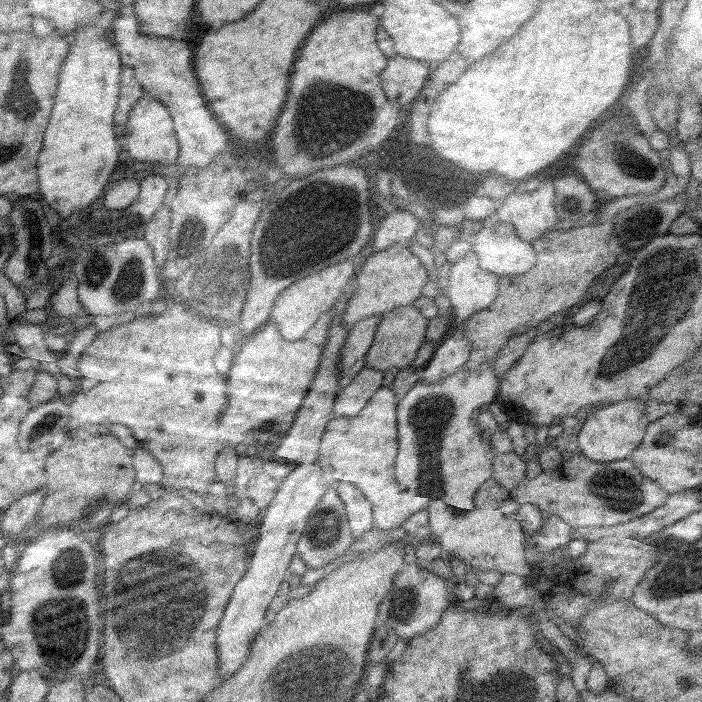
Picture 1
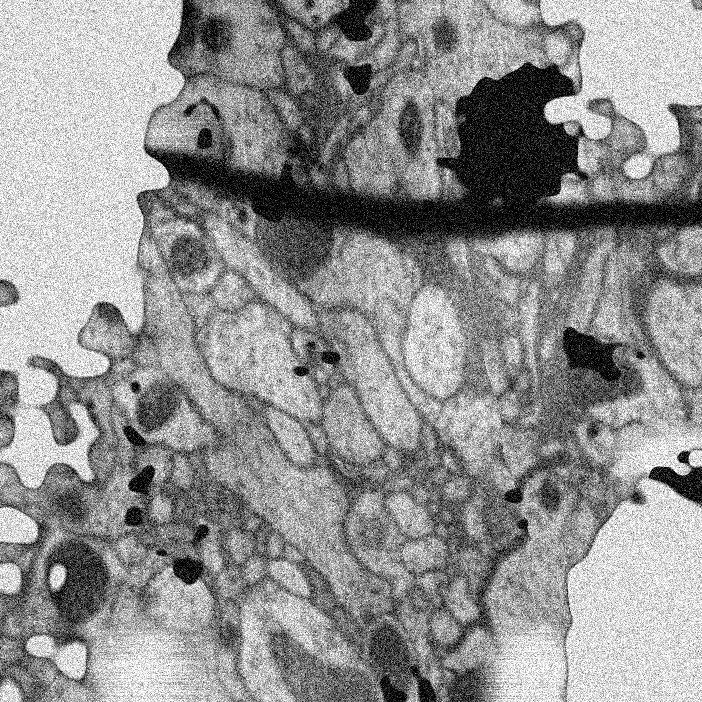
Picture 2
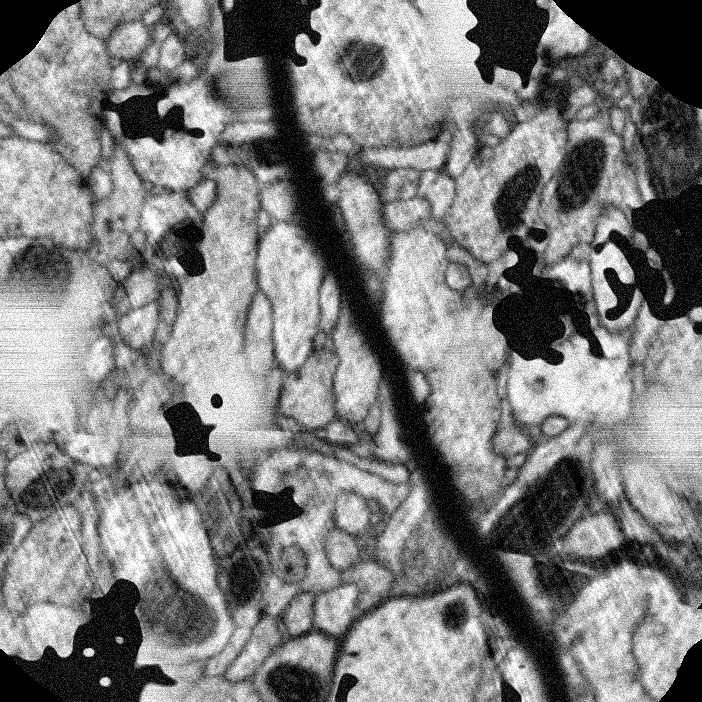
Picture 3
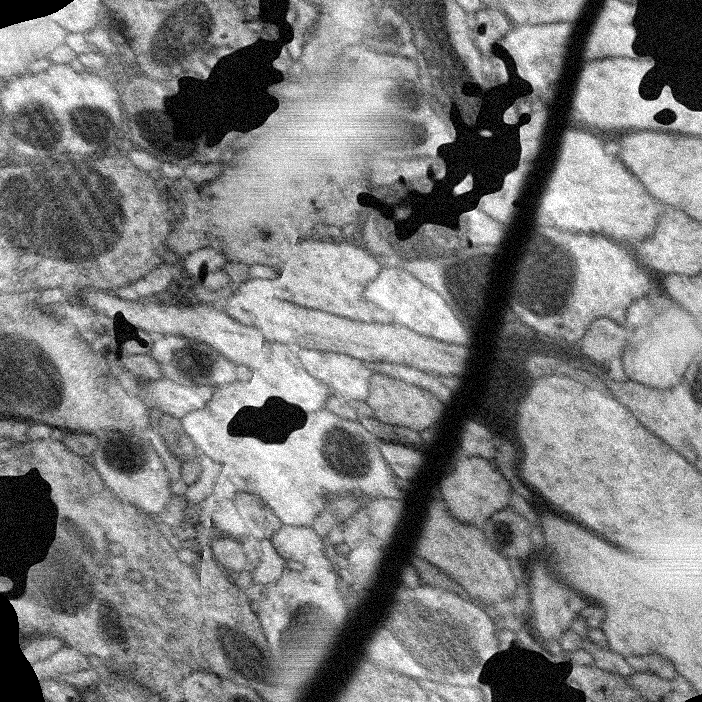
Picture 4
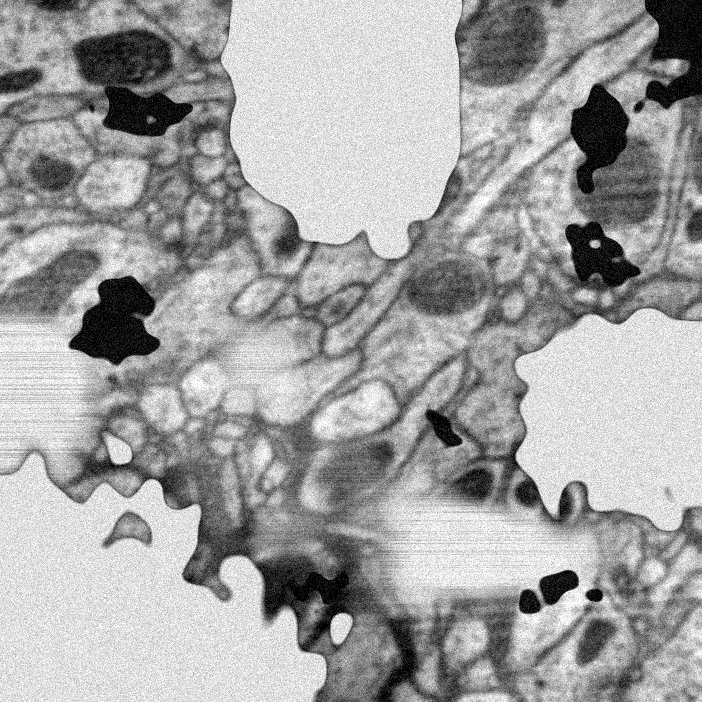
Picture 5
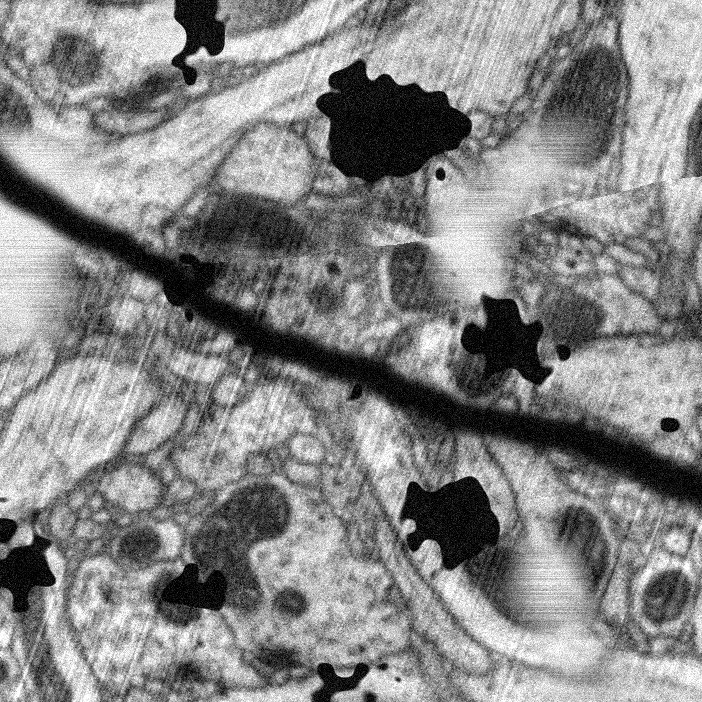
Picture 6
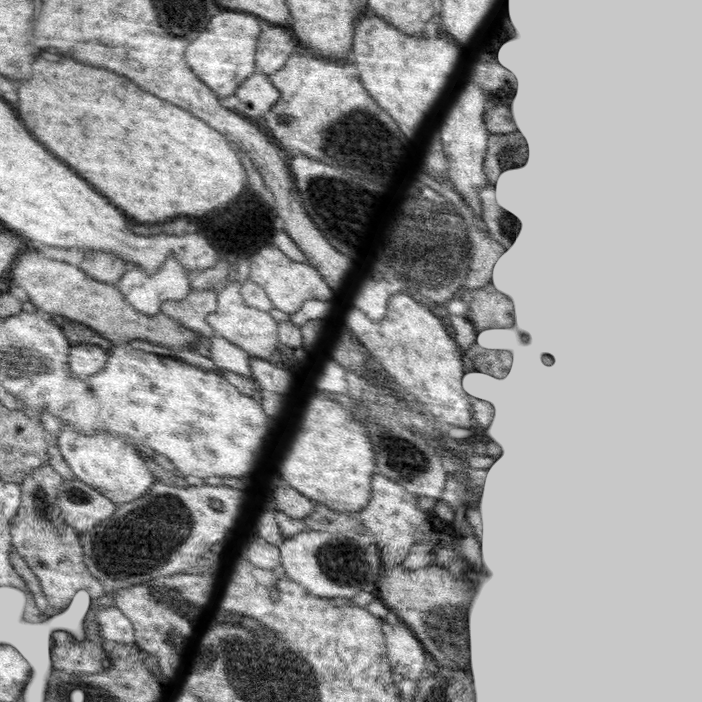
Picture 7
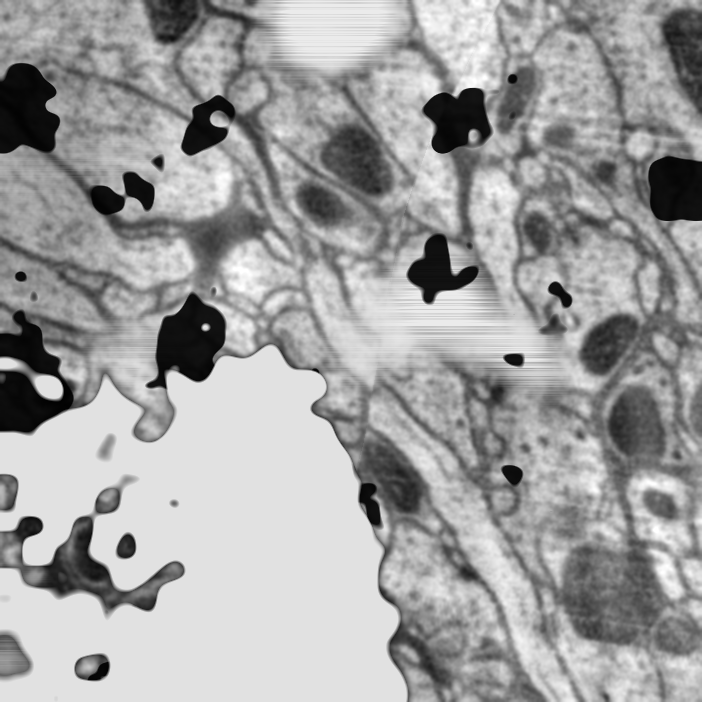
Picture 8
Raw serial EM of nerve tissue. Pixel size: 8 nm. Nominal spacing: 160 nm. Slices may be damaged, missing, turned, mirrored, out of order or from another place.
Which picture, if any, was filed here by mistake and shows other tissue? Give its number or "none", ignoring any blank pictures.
6

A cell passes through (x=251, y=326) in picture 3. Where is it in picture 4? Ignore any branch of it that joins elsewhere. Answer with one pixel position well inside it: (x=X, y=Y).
(x=406, y=462)

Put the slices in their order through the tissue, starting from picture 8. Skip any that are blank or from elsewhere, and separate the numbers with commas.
8, 7, 4, 1, 5, 2, 3

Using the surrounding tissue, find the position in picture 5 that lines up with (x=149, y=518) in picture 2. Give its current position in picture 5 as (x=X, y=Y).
(x=193, y=141)

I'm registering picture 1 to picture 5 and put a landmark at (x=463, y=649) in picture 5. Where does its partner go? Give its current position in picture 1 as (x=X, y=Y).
(x=146, y=92)

